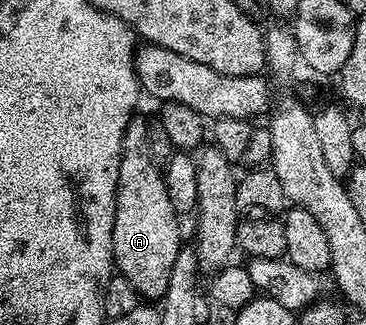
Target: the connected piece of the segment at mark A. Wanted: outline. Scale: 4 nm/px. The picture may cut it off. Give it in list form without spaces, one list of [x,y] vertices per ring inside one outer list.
[[[141,115],[130,118],[122,140],[122,158],[120,159],[120,175],[116,191],[116,211],[112,227],[112,247],[114,248],[114,263],[117,272],[138,292],[139,298],[160,299],[168,291],[168,279],[172,275],[172,267],[176,263],[176,255],[184,247],[182,229],[178,226],[180,214],[168,200],[168,187],[163,170],[152,163],[152,155],[148,151],[148,121]]]

